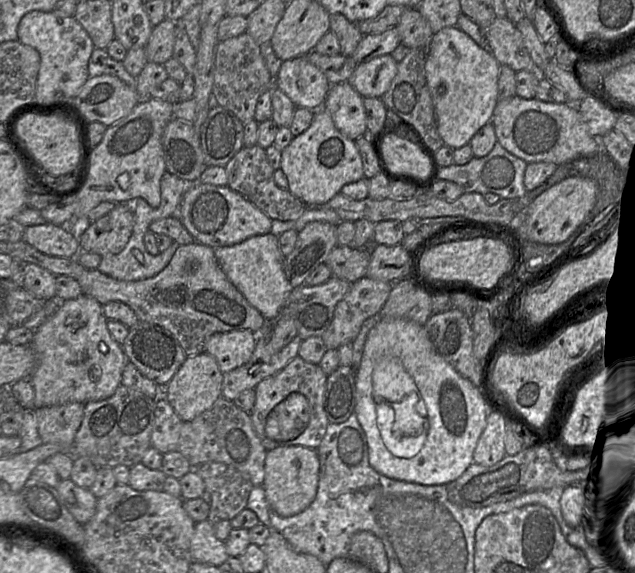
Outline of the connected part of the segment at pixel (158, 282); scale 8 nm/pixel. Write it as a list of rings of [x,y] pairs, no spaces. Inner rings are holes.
[[[196,241],[180,245],[168,265],[157,275],[148,279],[121,281],[105,275],[97,269],[85,269],[74,279],[79,282],[83,294],[93,297],[101,305],[110,301],[121,301],[135,312],[139,321],[158,325],[170,332],[187,357],[203,353],[207,339],[214,333],[235,330],[250,330],[256,333],[266,323],[262,314],[246,300],[227,278],[214,255],[214,249]]]

